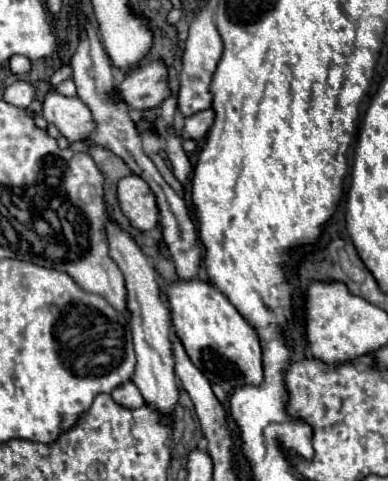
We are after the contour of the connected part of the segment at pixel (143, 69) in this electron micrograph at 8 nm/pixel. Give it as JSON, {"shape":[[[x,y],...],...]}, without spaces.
{"shape":[[[150,60],[128,74],[118,84],[118,96],[140,110],[158,108],[166,98],[172,96],[168,86],[168,66],[162,60]]]}

